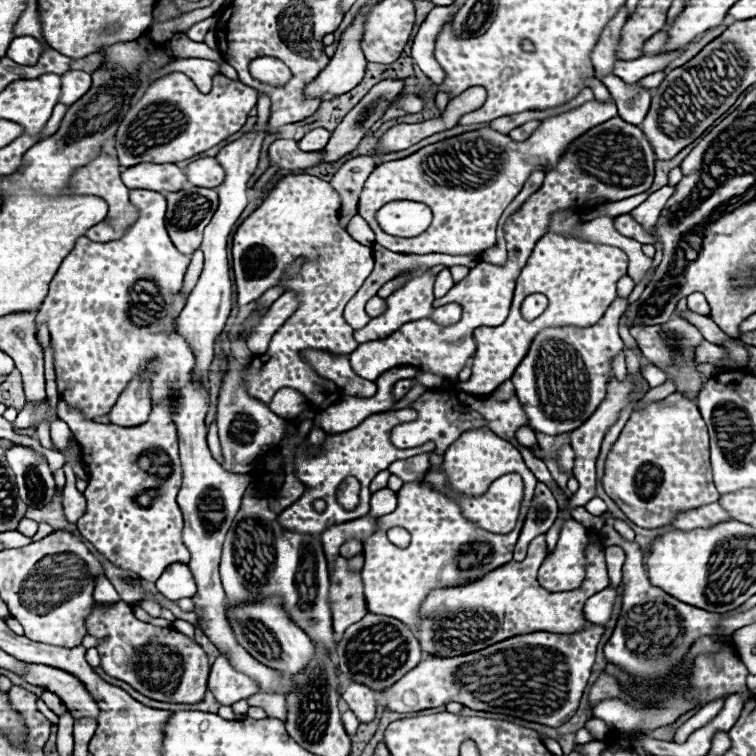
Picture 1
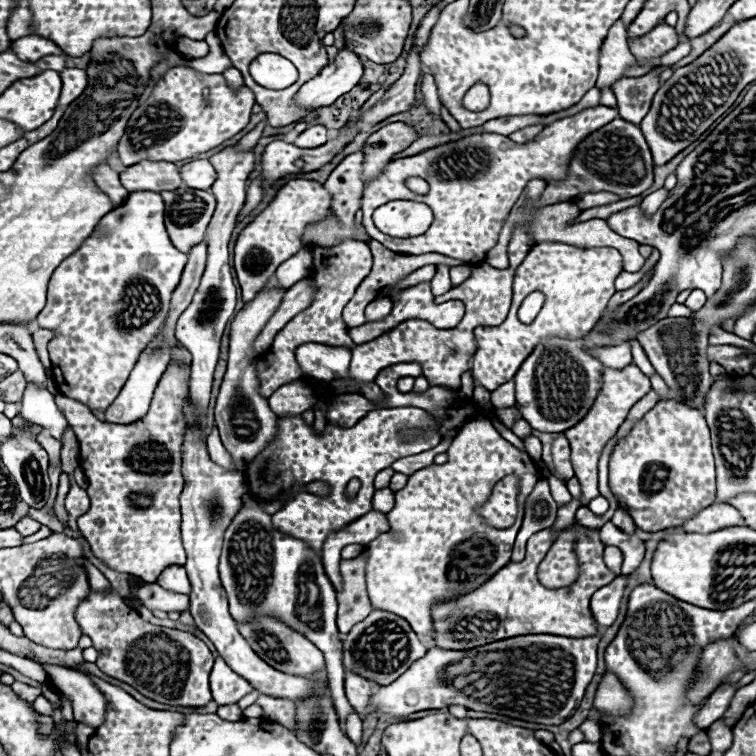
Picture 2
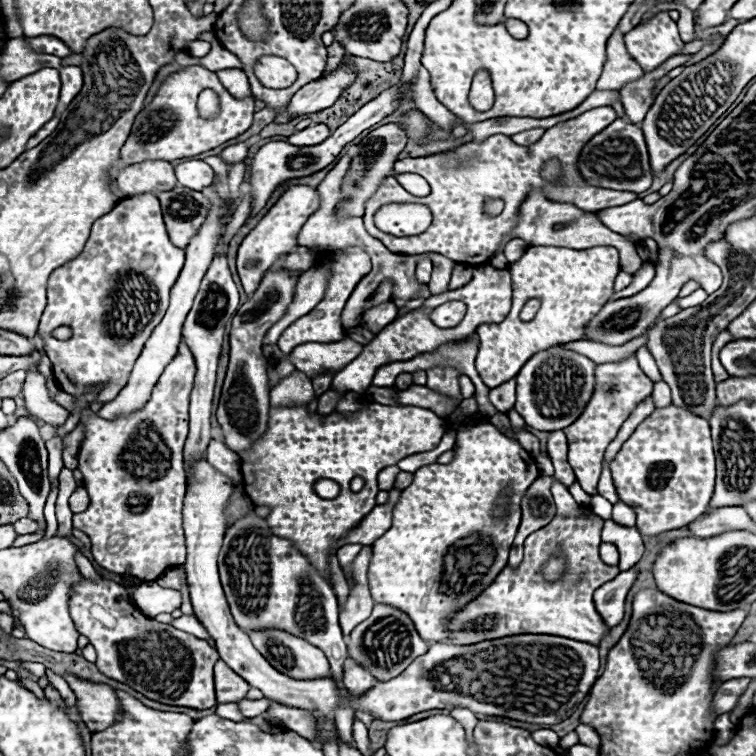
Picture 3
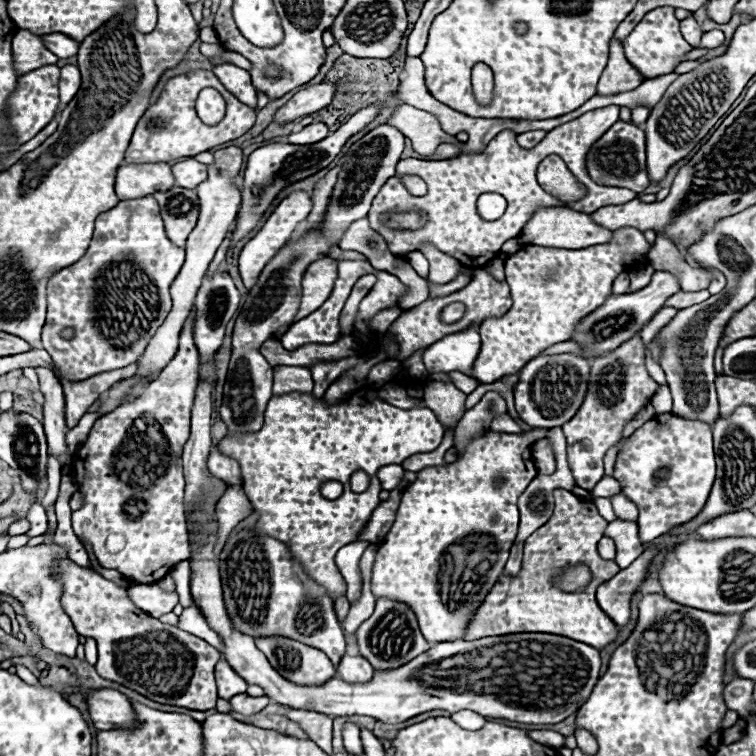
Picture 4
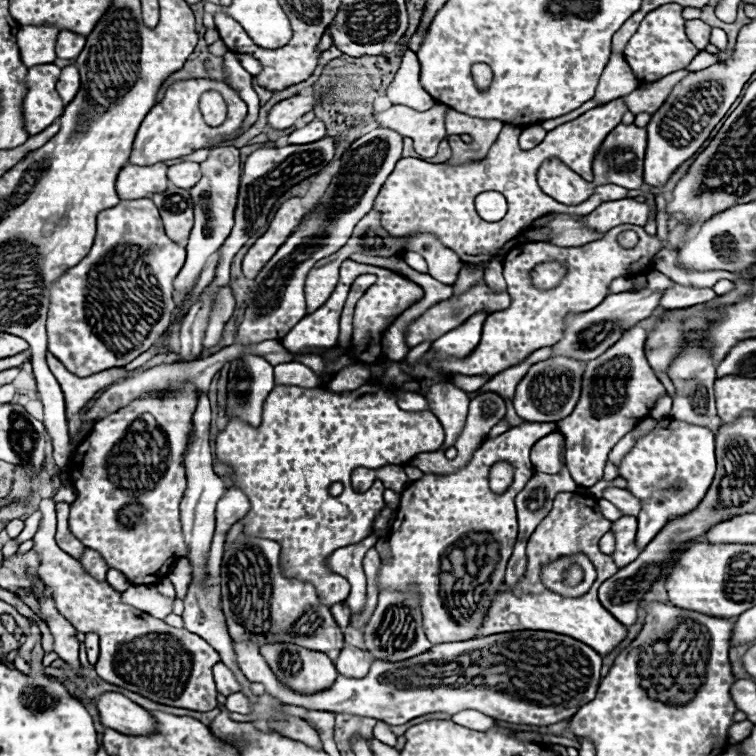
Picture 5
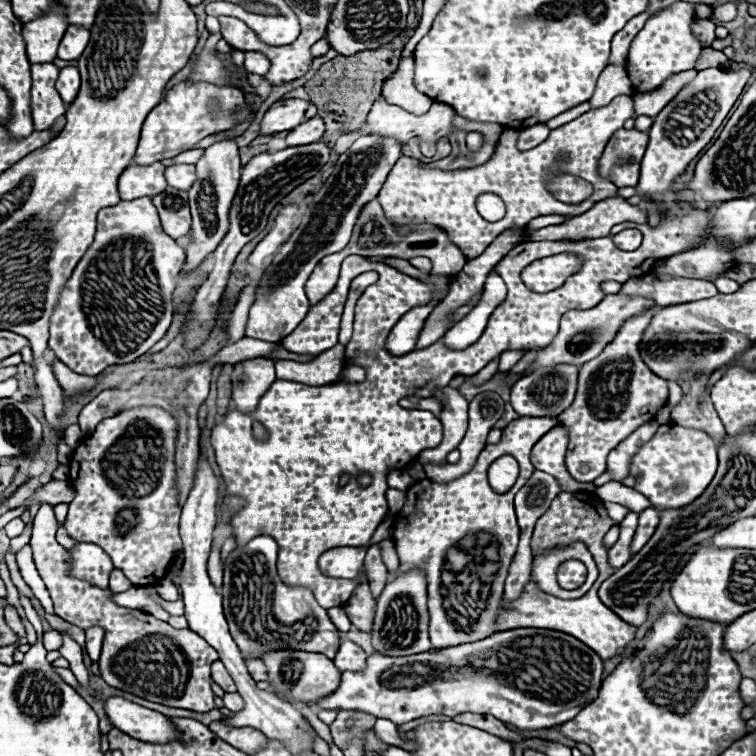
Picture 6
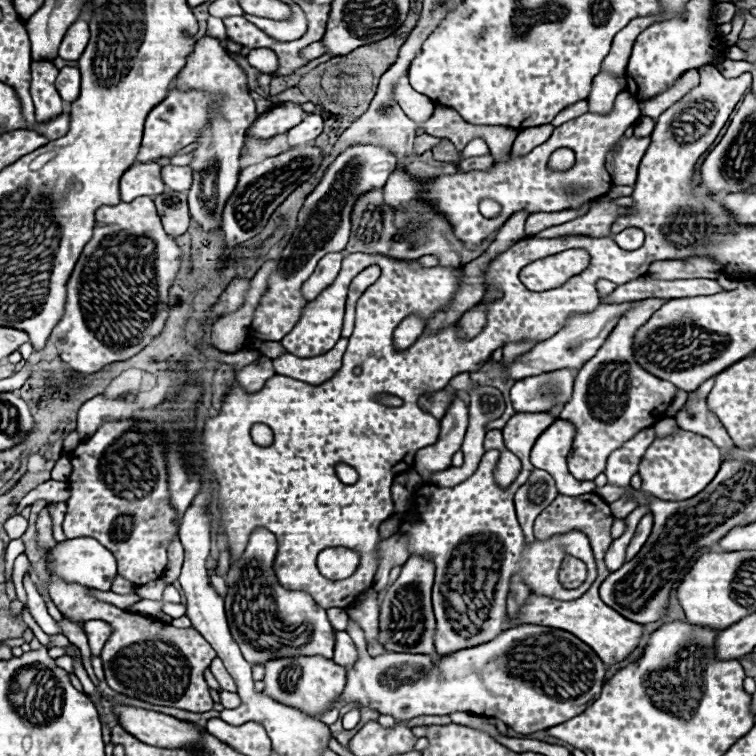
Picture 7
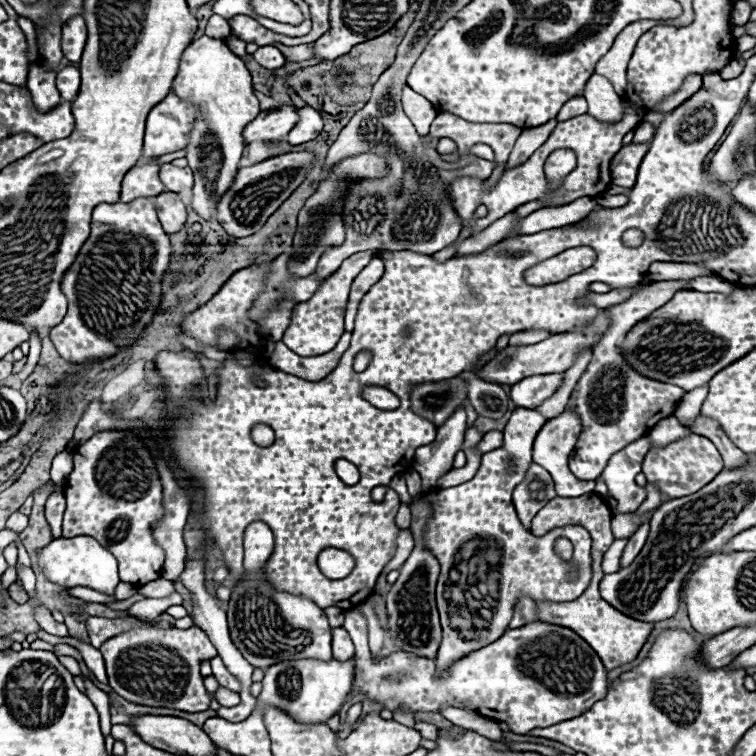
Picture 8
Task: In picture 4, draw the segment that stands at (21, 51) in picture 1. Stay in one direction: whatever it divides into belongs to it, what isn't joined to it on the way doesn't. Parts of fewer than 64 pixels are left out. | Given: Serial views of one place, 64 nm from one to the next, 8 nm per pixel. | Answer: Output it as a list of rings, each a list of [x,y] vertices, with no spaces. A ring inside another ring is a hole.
[[[56,32],[56,34],[48,34],[48,36],[44,38],[44,42],[46,42],[46,46],[48,46],[58,58],[76,56],[76,52],[78,52],[78,48],[80,48],[80,42],[68,38],[66,34],[58,34],[58,32]]]

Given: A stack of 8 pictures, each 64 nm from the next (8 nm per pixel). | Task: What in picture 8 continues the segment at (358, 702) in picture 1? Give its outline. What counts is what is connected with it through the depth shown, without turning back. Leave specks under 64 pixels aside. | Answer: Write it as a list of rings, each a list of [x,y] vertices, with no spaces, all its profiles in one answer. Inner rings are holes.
[[[332,628],[332,650],[336,660],[346,660],[354,656],[354,644],[344,628]]]

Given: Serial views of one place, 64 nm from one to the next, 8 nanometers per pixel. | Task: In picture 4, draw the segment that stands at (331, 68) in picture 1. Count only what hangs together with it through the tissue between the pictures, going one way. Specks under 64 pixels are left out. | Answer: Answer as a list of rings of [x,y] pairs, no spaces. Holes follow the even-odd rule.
[[[316,84],[306,90],[296,92],[278,112],[274,114],[274,122],[284,126],[288,122],[294,122],[296,118],[310,116],[322,108],[326,108],[332,102],[336,88],[332,84]]]

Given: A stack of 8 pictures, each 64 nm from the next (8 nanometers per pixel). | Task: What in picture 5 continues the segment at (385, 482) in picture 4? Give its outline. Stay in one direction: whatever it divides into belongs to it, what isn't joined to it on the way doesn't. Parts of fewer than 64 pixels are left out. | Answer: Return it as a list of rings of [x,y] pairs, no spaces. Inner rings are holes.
[[[384,466],[376,472],[376,476],[384,482],[386,488],[390,488],[394,492],[404,492],[408,482],[410,482],[402,466]]]

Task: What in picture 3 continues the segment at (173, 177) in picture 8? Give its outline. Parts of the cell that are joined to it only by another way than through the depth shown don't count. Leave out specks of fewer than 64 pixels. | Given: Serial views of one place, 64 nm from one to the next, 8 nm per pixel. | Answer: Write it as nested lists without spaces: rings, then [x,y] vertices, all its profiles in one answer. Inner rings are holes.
[[[196,158],[178,164],[174,170],[176,170],[178,184],[190,190],[202,190],[204,186],[212,184],[212,178],[214,178],[212,168],[206,162],[196,160]]]

